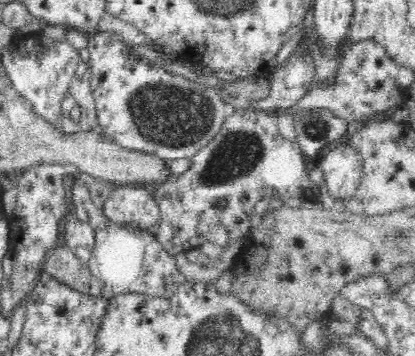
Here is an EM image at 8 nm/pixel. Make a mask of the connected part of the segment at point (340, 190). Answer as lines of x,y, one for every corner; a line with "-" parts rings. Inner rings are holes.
351,143
324,153
314,163
321,169
327,191
337,205
357,191
364,176
361,152

